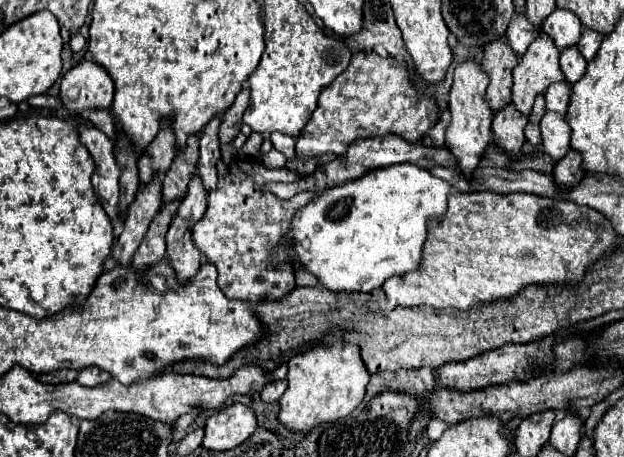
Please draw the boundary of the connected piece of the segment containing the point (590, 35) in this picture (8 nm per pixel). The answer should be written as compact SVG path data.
M583 29L583 35L581 35L581 41L577 43L577 49L587 61L591 61L591 59L595 59L601 41L603 41L601 33L597 33L593 29Z

